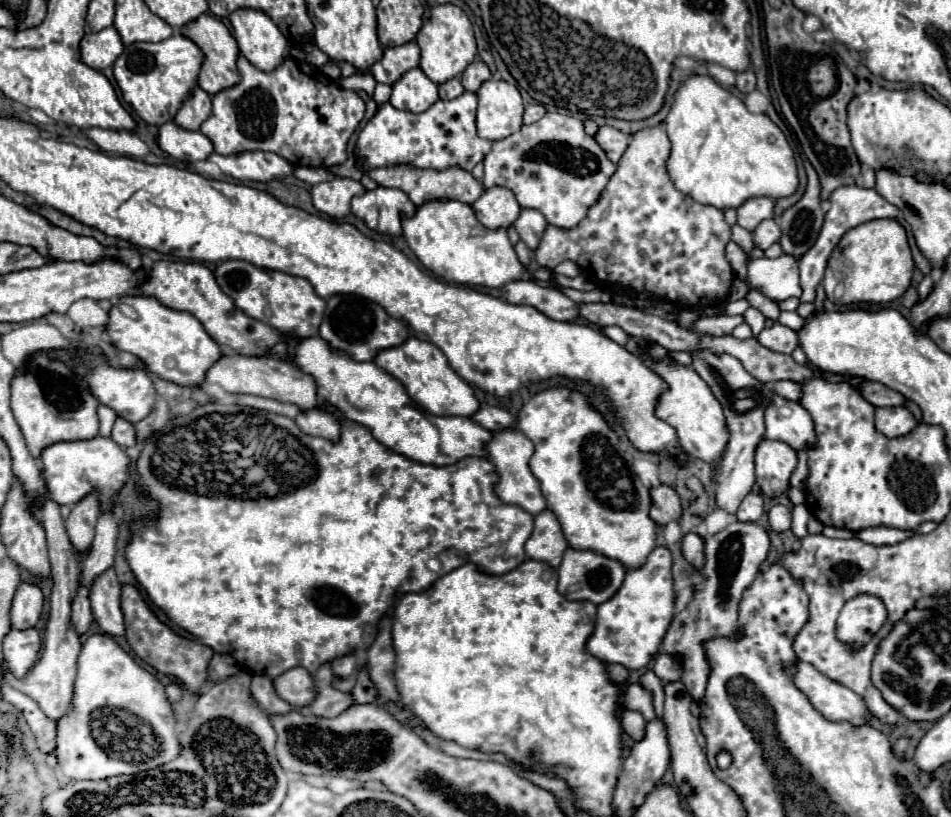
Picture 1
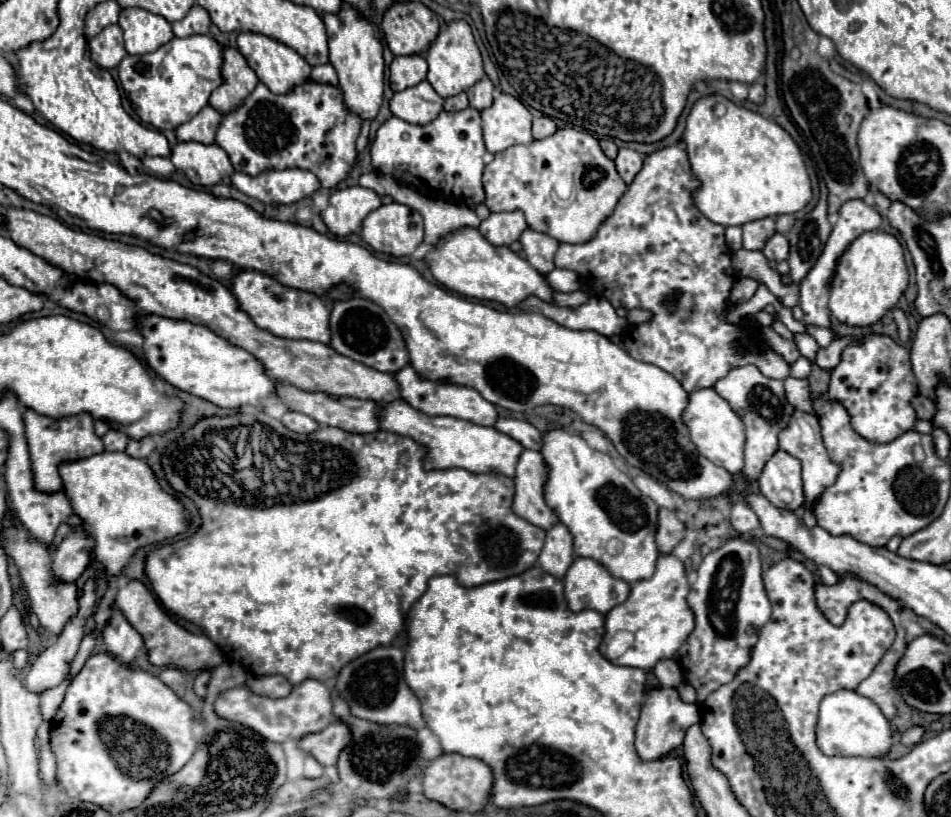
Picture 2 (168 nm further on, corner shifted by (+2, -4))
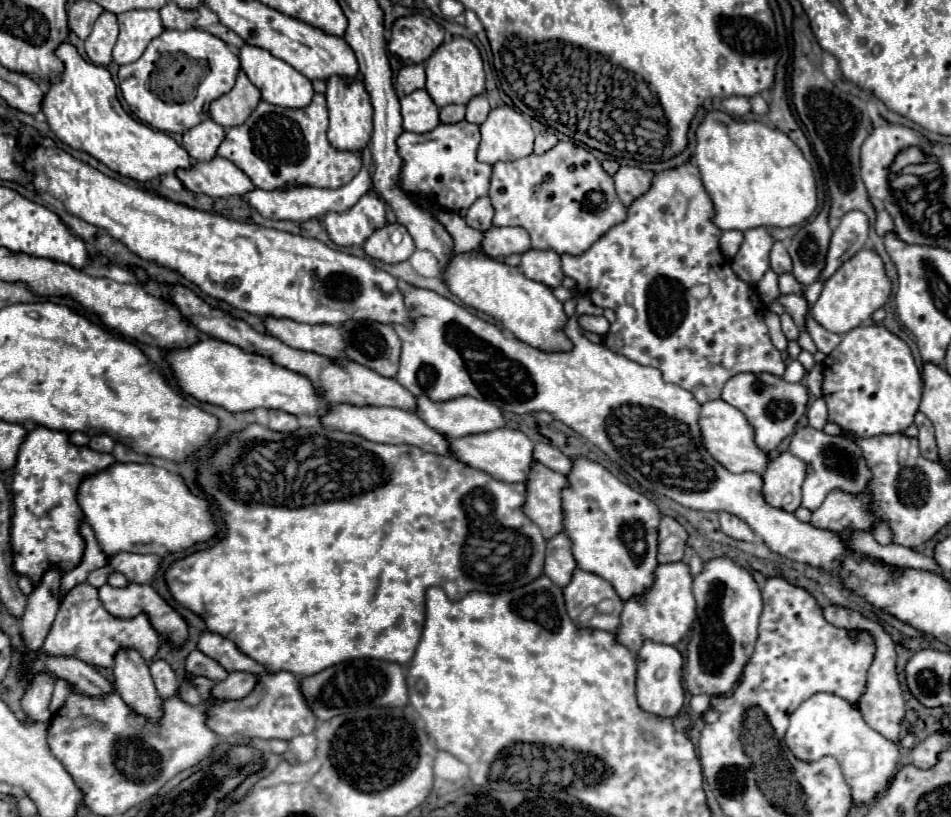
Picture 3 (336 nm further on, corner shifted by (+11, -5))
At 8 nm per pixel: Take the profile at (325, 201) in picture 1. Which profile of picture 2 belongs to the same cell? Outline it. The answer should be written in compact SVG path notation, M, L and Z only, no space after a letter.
M347 186L329 196L329 206L321 214L327 228L337 236L347 236L361 230L363 218L381 206L381 198L367 188Z

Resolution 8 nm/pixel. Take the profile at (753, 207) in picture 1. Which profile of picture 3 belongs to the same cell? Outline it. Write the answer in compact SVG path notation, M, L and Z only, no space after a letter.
M756 227L744 233L744 243L732 259L732 269L742 281L756 285L764 277L764 273L770 269L768 255L772 251L772 243L774 239L764 227Z

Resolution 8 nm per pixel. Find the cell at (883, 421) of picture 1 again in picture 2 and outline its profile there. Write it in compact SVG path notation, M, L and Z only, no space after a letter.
M867 334L859 346L843 350L841 364L831 372L827 394L845 404L851 414L851 424L861 438L873 444L887 444L915 426L917 418L909 400L917 390L909 350L885 334Z

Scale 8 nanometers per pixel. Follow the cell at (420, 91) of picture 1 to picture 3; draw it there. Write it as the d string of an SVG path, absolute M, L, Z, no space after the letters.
M418 89L400 99L404 129L412 133L428 133L440 125L438 107L424 89Z

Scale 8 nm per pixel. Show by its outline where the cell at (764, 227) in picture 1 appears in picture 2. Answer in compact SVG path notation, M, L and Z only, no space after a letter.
M779 232L773 234L773 238L769 238L769 242L765 244L763 254L767 256L767 260L775 260L775 262L787 260L787 256L789 256L789 242L787 242L787 238L781 236Z

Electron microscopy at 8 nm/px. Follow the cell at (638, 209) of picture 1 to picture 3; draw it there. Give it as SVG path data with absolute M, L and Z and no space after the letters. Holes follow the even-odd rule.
M688 161L678 169L656 173L650 191L628 207L628 219L612 227L586 253L578 257L562 255L562 271L576 281L578 291L588 295L594 305L610 307L616 313L616 321L604 337L604 347L640 365L660 369L664 381L690 391L700 403L720 399L724 383L738 373L782 375L786 369L780 351L768 337L760 295L724 263L726 259L718 249L722 231L712 223L712 215L716 215L716 209L704 191L700 171L694 161ZM696 285L708 285L714 297L690 297Z

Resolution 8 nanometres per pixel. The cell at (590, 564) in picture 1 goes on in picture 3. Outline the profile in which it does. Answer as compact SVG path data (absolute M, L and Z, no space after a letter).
M576 569L572 575L572 581L562 591L564 591L568 615L578 627L592 627L592 629L604 629L604 631L614 631L620 627L620 613L624 603L620 601L614 587L606 579L594 573Z

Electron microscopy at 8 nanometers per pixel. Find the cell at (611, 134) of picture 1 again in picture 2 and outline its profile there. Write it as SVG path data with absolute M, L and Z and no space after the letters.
M619 148L619 152L617 152L617 158L615 158L615 166L617 166L617 172L619 172L619 176L629 184L633 178L635 178L635 174L641 170L641 156L635 152L635 150L631 150L631 148Z

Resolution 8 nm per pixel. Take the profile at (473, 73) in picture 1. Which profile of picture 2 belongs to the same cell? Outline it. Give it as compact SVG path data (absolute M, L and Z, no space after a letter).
M485 76L481 78L481 82L477 82L477 86L471 86L467 90L469 96L469 106L477 108L477 110L485 110L493 104L493 84L491 80Z

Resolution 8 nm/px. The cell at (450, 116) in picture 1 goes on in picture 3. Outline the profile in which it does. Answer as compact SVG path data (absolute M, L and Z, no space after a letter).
M460 121L454 125L438 125L430 133L408 133L404 131L398 137L398 155L404 159L402 165L402 187L416 197L424 197L428 201L436 201L440 207L448 211L466 211L478 197L488 195L492 167L486 163L480 163L476 159L476 151L480 145L480 129L478 125L472 125L468 121Z

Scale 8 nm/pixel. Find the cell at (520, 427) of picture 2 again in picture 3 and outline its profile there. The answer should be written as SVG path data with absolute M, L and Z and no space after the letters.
M536 443L534 457L536 457L536 461L544 463L544 467L548 467L552 471L560 471L562 475L568 475L568 471L572 471L572 459L566 457L562 451L558 451L552 445Z

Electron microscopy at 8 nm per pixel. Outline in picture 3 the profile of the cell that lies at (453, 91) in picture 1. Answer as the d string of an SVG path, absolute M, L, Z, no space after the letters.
M448 105L440 109L440 121L442 123L460 123L464 121L466 107L464 105Z

